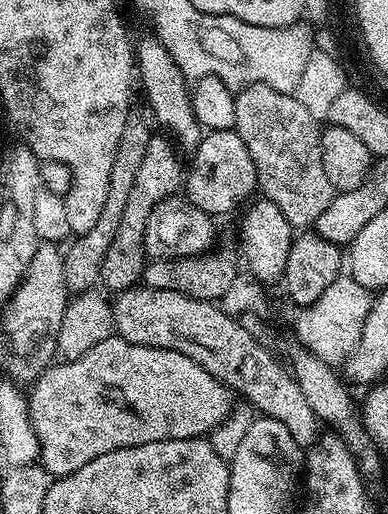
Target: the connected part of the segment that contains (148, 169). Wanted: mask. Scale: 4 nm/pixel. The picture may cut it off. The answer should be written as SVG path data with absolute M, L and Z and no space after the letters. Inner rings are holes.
M153 134L147 145L147 152L140 163L132 183L131 194L128 195L127 206L124 207L123 218L120 219L119 230L114 241L103 257L100 283L110 288L110 293L125 292L134 287L144 277L147 257L145 255L145 231L151 218L151 210L159 206L159 202L176 197L183 184L183 160L173 153L175 144L168 135Z

